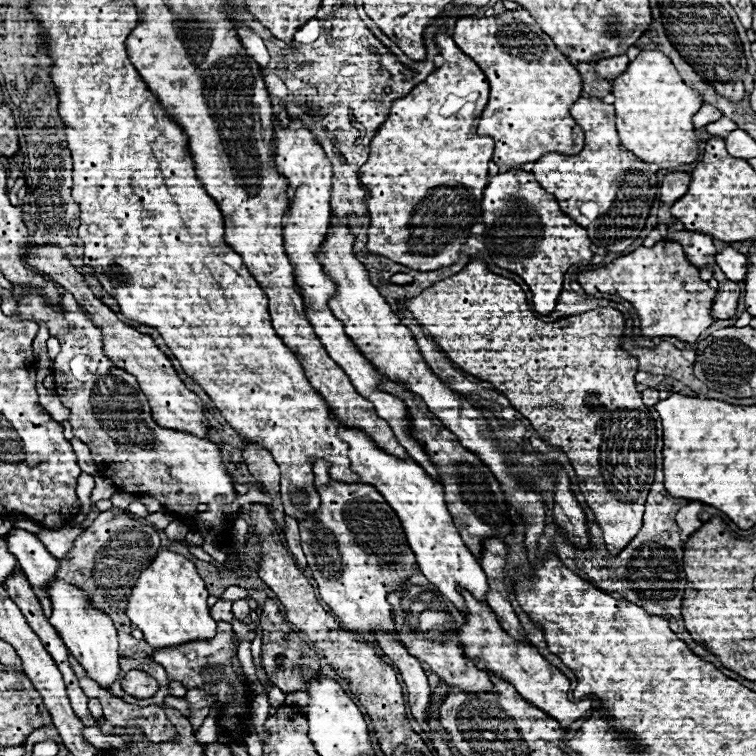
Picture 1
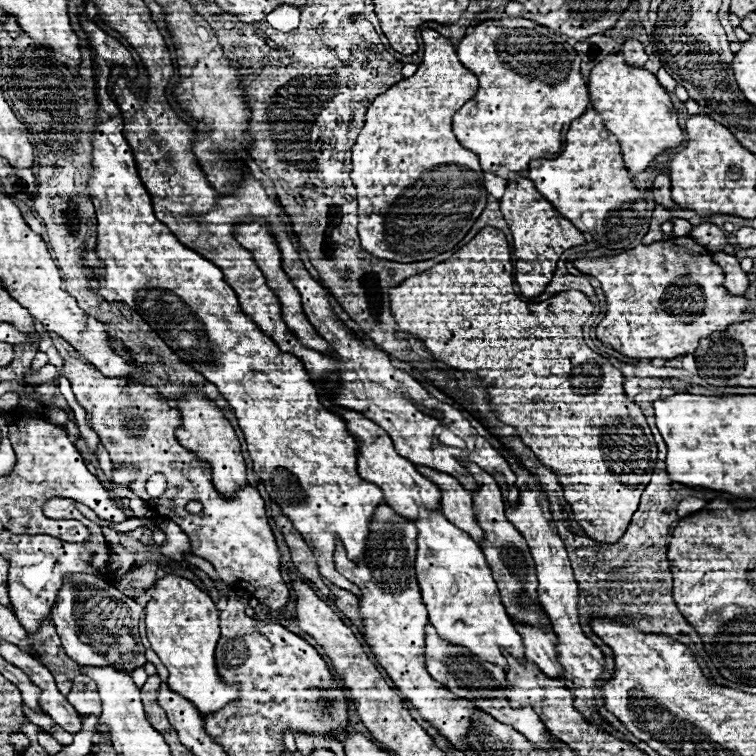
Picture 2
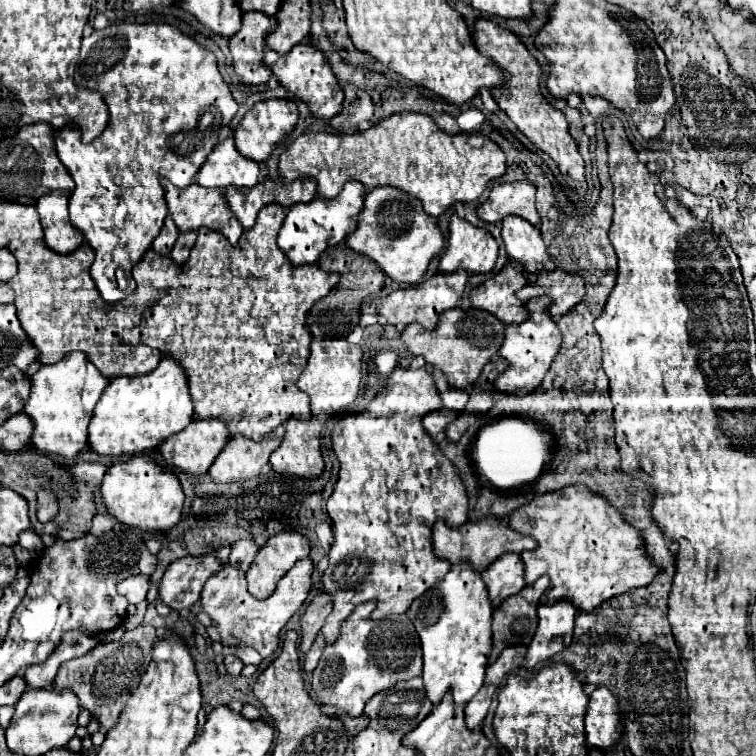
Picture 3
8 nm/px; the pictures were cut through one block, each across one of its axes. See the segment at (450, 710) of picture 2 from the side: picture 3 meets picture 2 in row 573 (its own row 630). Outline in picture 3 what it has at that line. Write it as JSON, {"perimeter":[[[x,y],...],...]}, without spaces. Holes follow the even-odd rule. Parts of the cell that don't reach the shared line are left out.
{"perimeter":[[[374,602],[356,606],[356,612],[342,622],[340,638],[324,648],[324,654],[310,676],[318,702],[322,706],[344,710],[352,718],[358,718],[364,710],[364,704],[380,690],[392,688],[396,682],[422,674],[420,638],[412,626],[412,620],[406,614],[370,620],[374,606]]]}

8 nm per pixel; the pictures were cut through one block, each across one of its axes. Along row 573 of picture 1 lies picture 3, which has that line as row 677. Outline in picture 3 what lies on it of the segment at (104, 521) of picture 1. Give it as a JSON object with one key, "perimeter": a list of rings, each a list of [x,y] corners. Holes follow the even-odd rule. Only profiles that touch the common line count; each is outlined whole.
{"perimeter":[[[138,626],[126,632],[116,642],[98,644],[90,654],[84,654],[64,664],[54,680],[54,688],[72,690],[78,696],[80,706],[90,710],[92,718],[100,722],[100,730],[108,732],[116,724],[120,710],[124,710],[128,698],[132,696],[132,690],[140,684],[140,678],[152,658],[154,640],[156,640],[154,626]]]}

